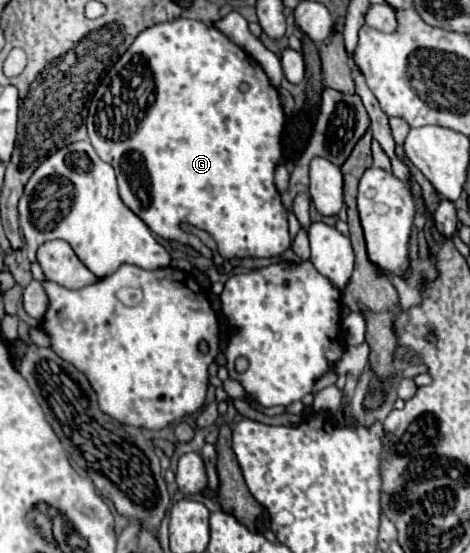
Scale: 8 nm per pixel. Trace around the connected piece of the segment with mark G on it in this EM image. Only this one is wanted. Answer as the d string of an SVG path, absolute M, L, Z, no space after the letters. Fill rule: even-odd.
M175 19L175 21L159 23L159 25L153 25L145 31L141 31L137 35L137 39L131 43L131 47L125 51L125 55L101 79L101 85L97 87L97 91L91 99L91 105L89 105L87 133L89 133L89 141L95 147L97 155L115 169L117 183L119 183L119 195L121 195L123 203L137 217L141 217L155 235L169 239L169 241L179 241L179 243L191 245L201 255L213 257L213 251L199 237L189 235L189 233L179 229L179 223L185 221L185 223L195 225L197 229L207 231L213 237L213 241L217 243L219 255L225 259L231 259L231 257L279 257L283 251L287 251L291 247L291 239L289 239L289 231L287 231L287 213L281 207L279 193L277 193L275 183L273 183L273 173L275 173L275 167L281 159L283 123L285 123L285 113L283 113L283 107L279 101L279 93L271 85L265 71L261 69L261 65L255 59L251 59L241 47L231 43L213 25L205 25L205 23L193 21L193 19ZM243 83L249 85L247 91L241 91Z

